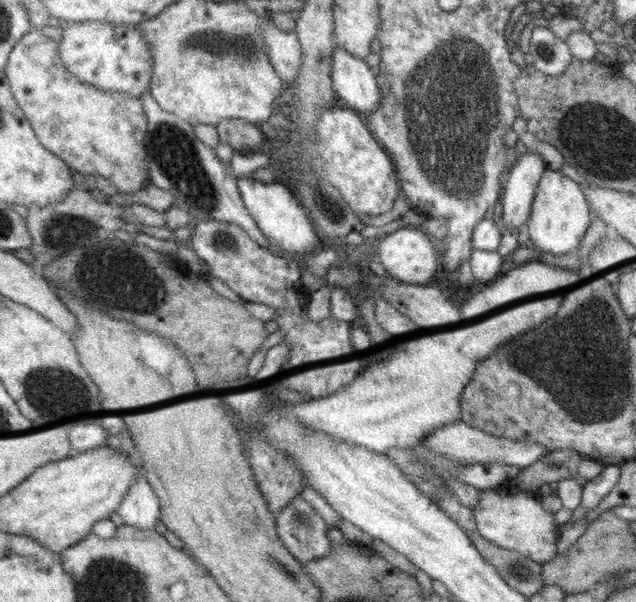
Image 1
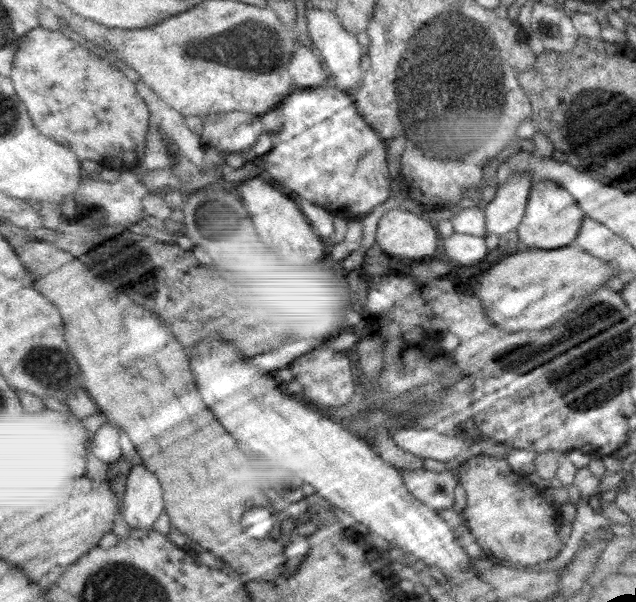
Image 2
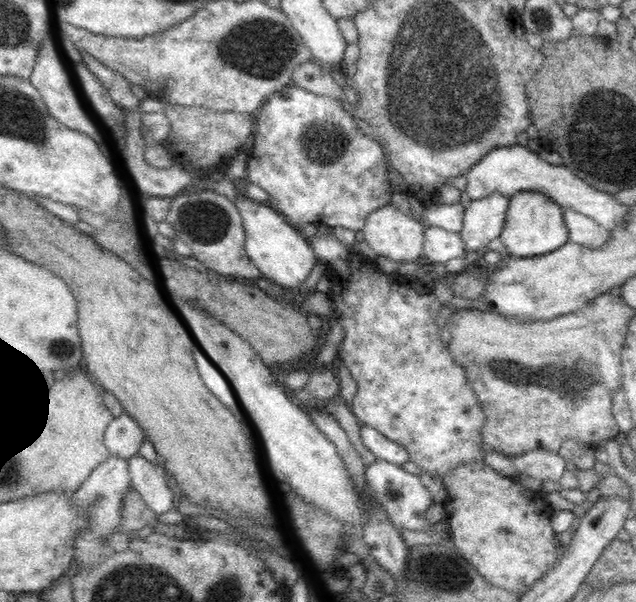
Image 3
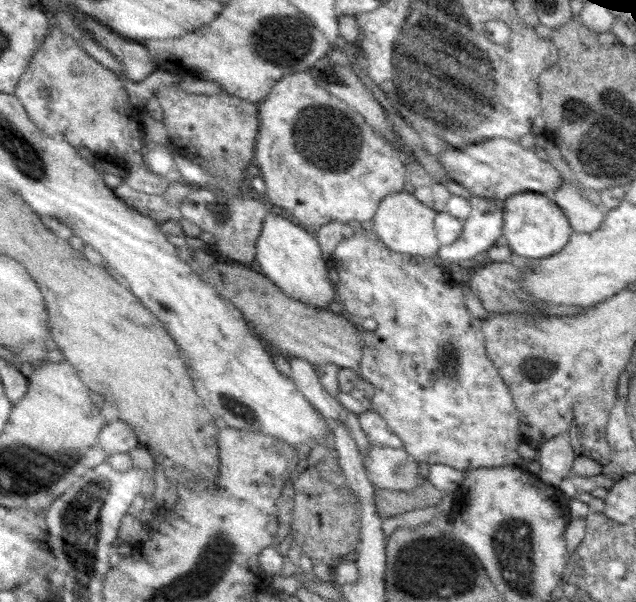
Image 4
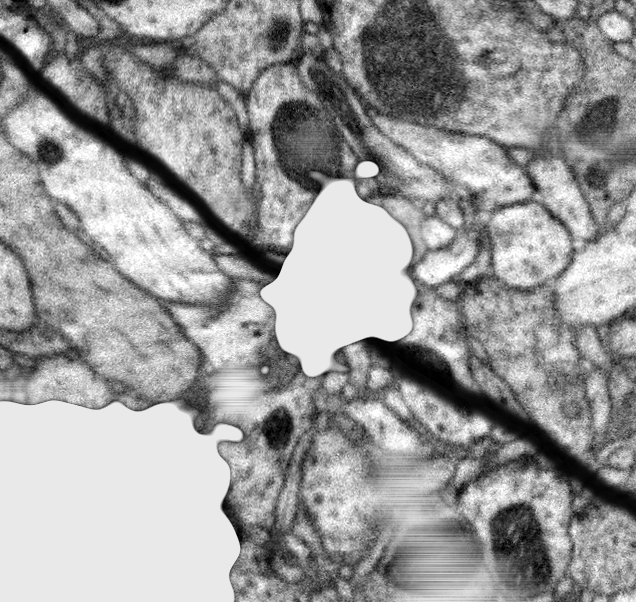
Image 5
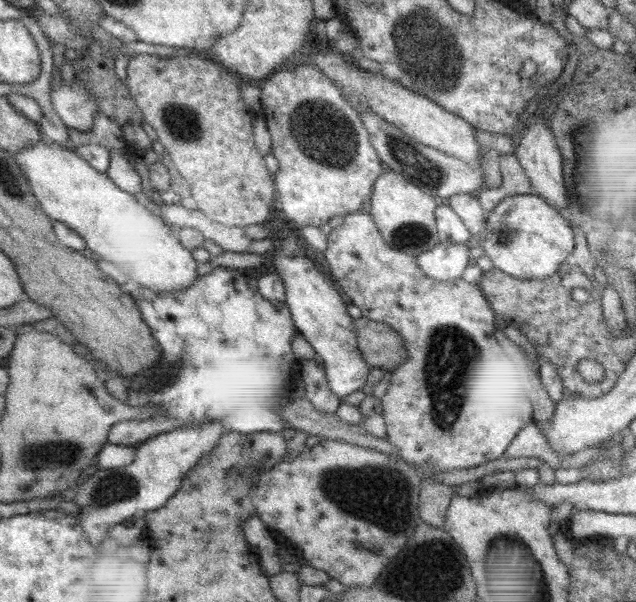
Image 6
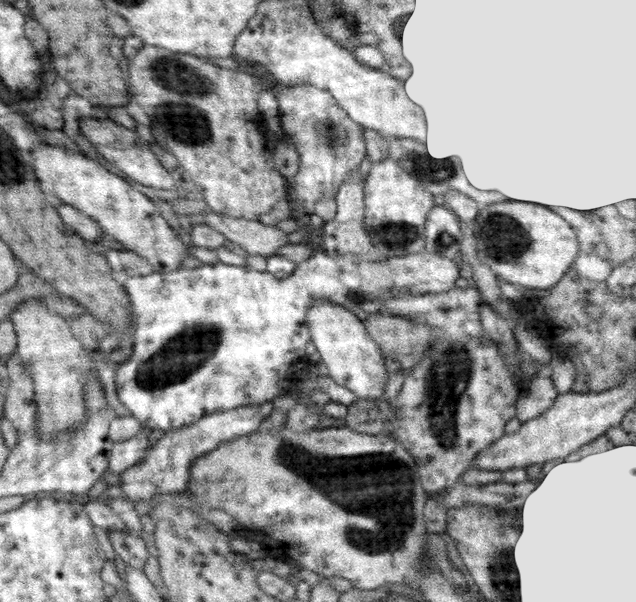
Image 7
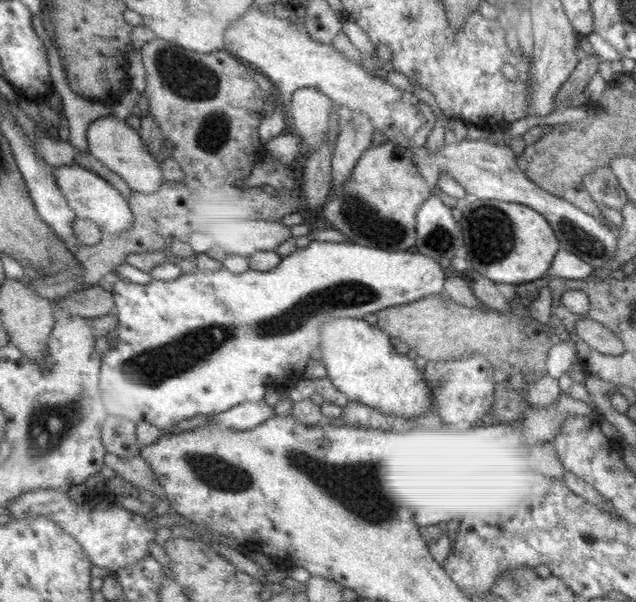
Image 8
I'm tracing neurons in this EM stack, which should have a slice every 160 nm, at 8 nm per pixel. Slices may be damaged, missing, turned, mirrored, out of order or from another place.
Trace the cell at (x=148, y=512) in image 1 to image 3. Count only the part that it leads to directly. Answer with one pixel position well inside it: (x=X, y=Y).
(x=146, y=479)

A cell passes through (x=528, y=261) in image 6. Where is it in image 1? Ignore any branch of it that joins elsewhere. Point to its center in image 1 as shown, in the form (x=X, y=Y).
(x=559, y=213)

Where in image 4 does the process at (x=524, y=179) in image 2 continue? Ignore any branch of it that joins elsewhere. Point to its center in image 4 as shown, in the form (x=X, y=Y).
(x=479, y=231)

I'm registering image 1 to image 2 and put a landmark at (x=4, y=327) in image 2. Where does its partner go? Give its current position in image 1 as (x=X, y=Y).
(x=6, y=341)

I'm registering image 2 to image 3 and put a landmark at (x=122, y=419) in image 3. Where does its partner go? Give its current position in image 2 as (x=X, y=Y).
(x=109, y=425)

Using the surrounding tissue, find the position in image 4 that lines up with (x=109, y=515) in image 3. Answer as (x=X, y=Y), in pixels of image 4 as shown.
(x=99, y=519)

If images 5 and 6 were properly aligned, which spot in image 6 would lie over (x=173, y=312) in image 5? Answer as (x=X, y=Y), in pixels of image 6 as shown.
(x=159, y=322)

